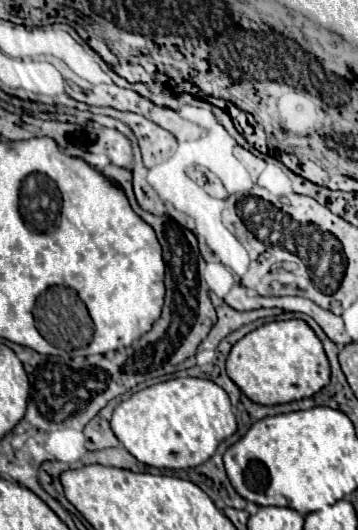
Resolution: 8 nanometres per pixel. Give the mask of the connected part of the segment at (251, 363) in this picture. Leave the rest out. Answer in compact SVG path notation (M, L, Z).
M280 320L264 324L234 344L226 360L228 378L256 404L276 406L304 400L330 382L330 364L322 342L304 320Z

